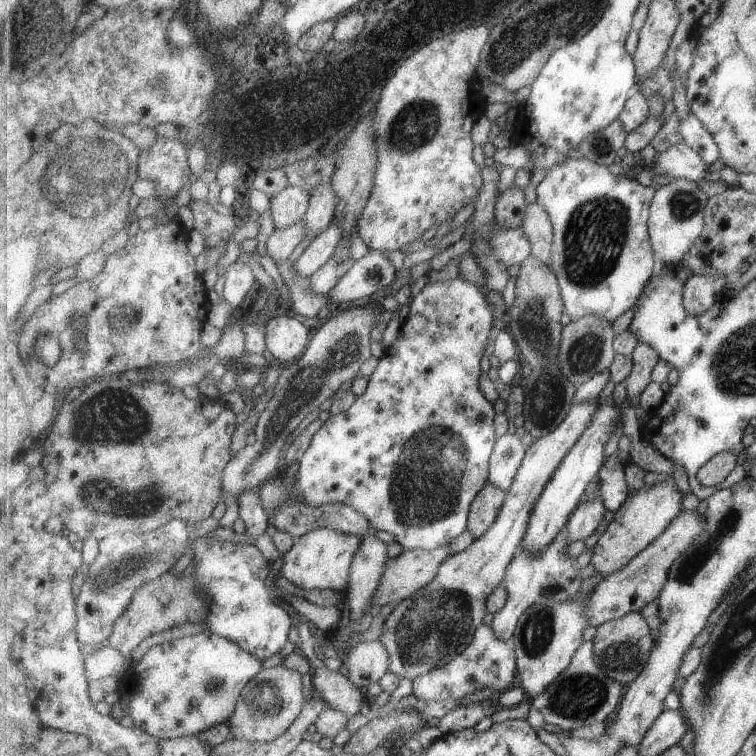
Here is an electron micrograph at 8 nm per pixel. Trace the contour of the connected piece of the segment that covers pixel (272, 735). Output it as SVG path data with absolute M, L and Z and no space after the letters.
M283 665L263 669L242 693L234 716L229 720L231 737L259 743L272 742L286 734L306 706L303 676Z

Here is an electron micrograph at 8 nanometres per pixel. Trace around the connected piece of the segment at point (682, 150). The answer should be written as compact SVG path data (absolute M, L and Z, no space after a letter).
M686 143L677 144L666 152L656 154L651 165L651 175L668 175L699 183L709 174L710 165L699 152Z

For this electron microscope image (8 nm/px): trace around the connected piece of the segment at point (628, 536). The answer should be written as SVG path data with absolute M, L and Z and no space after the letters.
M662 482L655 486L645 484L639 490L630 489L629 498L617 513L612 514L608 528L592 549L591 565L597 572L605 574L603 578L627 567L635 556L655 543L682 514L684 509L681 504L685 495L671 482Z

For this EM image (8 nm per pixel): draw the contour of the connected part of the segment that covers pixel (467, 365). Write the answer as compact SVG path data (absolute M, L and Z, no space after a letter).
M461 274L456 278L447 278L426 285L415 298L411 300L410 312L399 330L396 341L383 350L377 369L371 374L367 391L357 398L349 410L329 417L323 427L313 438L311 447L305 452L300 461L297 481L302 502L309 507L319 507L340 503L351 506L362 513L376 531L386 531L396 538L404 550L424 549L435 550L442 545L451 545L458 540L469 528L470 507L476 500L479 492L486 488L490 476L490 459L494 454L498 437L495 429L495 406L483 394L480 388L483 374L483 356L492 340L493 312L487 298L478 286L464 280Z

